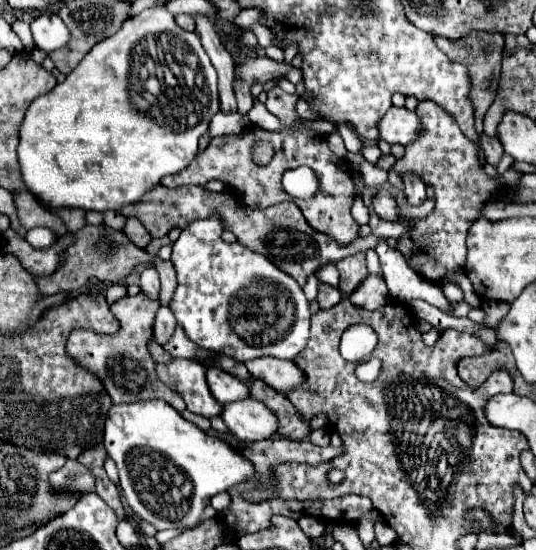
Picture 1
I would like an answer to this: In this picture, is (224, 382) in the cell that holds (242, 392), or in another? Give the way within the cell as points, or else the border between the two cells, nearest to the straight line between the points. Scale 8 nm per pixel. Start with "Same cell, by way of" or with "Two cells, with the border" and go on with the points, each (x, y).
Same cell, by way of (228, 394)

